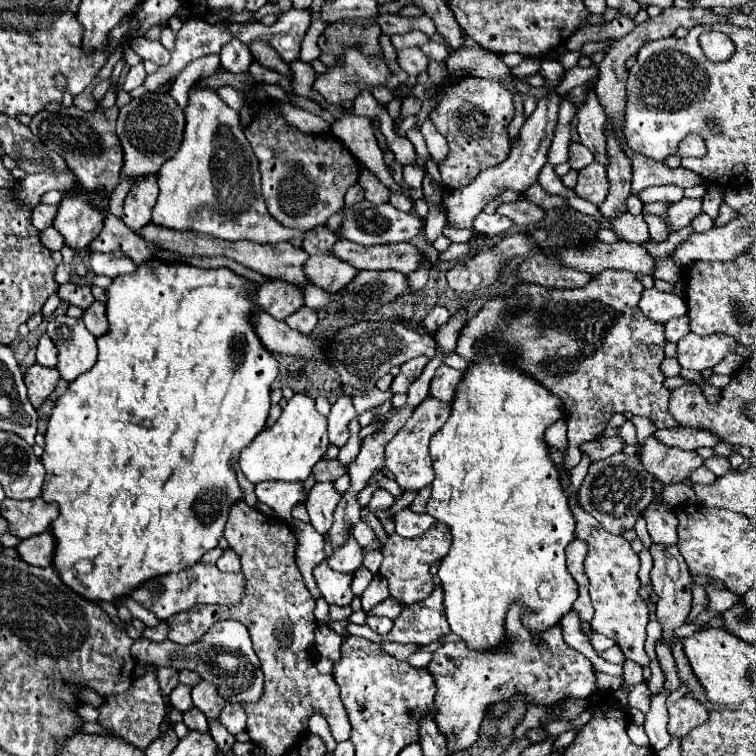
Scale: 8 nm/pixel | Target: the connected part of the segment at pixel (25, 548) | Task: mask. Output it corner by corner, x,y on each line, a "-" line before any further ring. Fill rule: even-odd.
48,532
20,540
16,550
20,554
20,560
24,560
30,566
40,566
40,568
52,566
52,534

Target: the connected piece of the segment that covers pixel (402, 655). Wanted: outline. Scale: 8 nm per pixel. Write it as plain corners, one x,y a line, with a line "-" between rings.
383,642
382,648
398,660
406,660
421,649
421,646
414,644
400,644
395,642

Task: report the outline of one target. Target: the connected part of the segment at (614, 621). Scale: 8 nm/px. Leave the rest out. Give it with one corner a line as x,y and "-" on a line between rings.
570,498
570,510
576,518
576,536
586,540
588,542
588,556
586,556
586,576
590,580
590,598
592,598
592,606
596,610
594,618
592,618
592,624
596,626
596,632
600,634
606,634
610,636
614,642
618,642
622,646
622,652
628,660
634,660
636,664
640,664
642,668
644,666
650,666
650,658
648,654
644,652
644,640
646,640
646,624
648,624
648,604
646,600
640,596
640,578
638,578
638,568
640,568
640,558
638,554
632,552
630,544
622,538
622,536
616,536
616,534
610,534
606,532
598,520
594,520
594,516
590,516
588,512
584,512
578,504
576,504
576,498

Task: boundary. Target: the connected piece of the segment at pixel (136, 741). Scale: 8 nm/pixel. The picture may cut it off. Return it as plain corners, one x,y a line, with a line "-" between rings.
148,666
144,676
132,680
130,688
122,694
110,694
104,698
104,704
98,708
98,724
106,728
112,736
126,740
128,744
144,750
154,738
160,736
160,724
164,718
164,698
158,686
156,666

